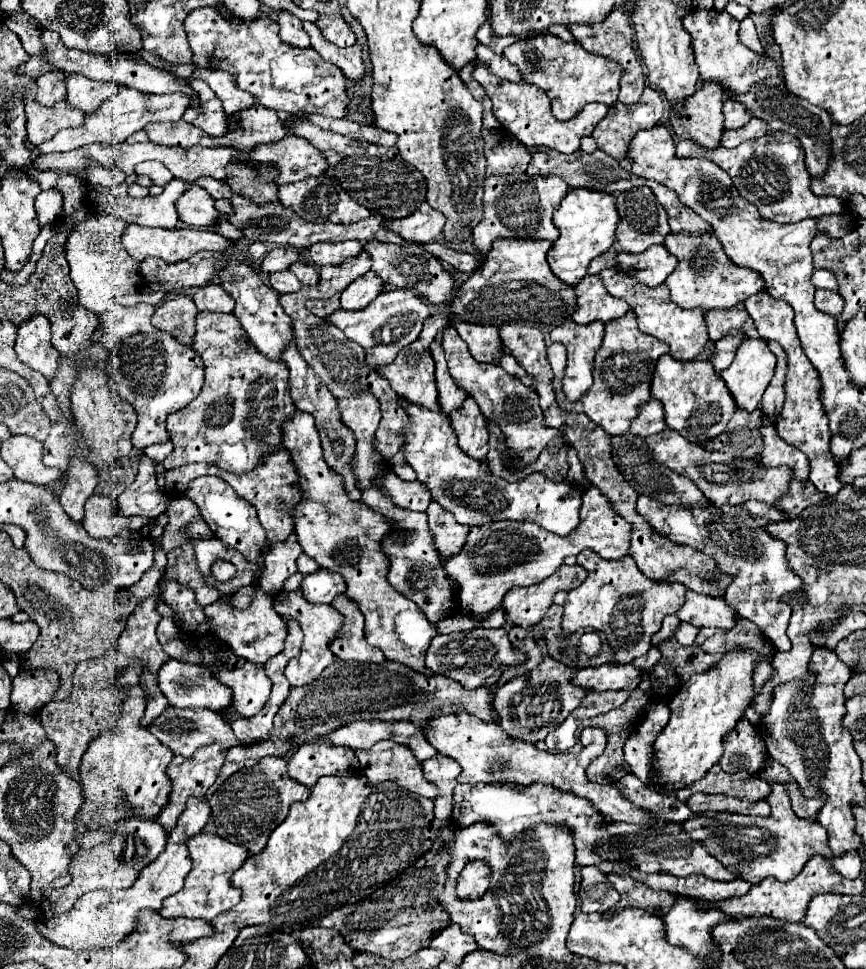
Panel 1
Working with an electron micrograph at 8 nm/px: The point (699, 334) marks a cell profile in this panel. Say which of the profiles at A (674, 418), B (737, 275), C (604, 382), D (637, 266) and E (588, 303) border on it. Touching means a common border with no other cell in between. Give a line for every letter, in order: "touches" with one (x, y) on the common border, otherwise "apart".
A: touches (680, 359)
B: touches (677, 304)
C: touches (648, 333)
D: touches (648, 286)
E: touches (616, 295)

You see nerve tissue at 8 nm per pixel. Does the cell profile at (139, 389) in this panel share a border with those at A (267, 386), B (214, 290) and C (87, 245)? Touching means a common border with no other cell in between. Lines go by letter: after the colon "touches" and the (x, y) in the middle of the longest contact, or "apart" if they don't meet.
A: touches (193, 396)
B: apart
C: touches (128, 305)

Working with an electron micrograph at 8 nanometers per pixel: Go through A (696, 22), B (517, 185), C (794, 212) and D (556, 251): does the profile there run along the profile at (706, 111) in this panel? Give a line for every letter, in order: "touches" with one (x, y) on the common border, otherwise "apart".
A: touches (718, 86)
B: apart
C: touches (698, 144)
D: apart

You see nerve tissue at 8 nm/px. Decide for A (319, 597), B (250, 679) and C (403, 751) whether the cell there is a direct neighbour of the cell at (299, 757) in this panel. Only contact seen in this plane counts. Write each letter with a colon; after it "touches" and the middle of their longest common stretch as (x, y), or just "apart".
A: apart
B: apart
C: touches (358, 761)

